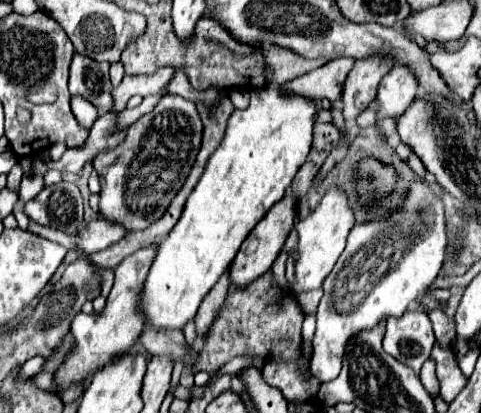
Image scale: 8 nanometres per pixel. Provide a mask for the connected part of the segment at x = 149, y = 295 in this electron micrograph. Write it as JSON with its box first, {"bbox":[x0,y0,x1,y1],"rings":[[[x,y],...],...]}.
{"bbox":[138,85,318,331],"rings":[[[270,85],[262,87],[260,91],[252,91],[248,109],[236,109],[230,115],[226,135],[220,147],[208,159],[204,175],[190,193],[176,227],[164,239],[158,241],[156,257],[138,297],[138,309],[144,315],[146,327],[158,331],[184,329],[184,325],[190,319],[194,319],[202,299],[228,269],[236,251],[240,249],[240,243],[254,229],[254,225],[268,213],[268,209],[284,197],[298,167],[306,161],[306,155],[312,145],[312,125],[316,111],[318,107],[314,105],[314,101],[306,101],[304,97],[284,97],[278,91],[278,87]]]}

